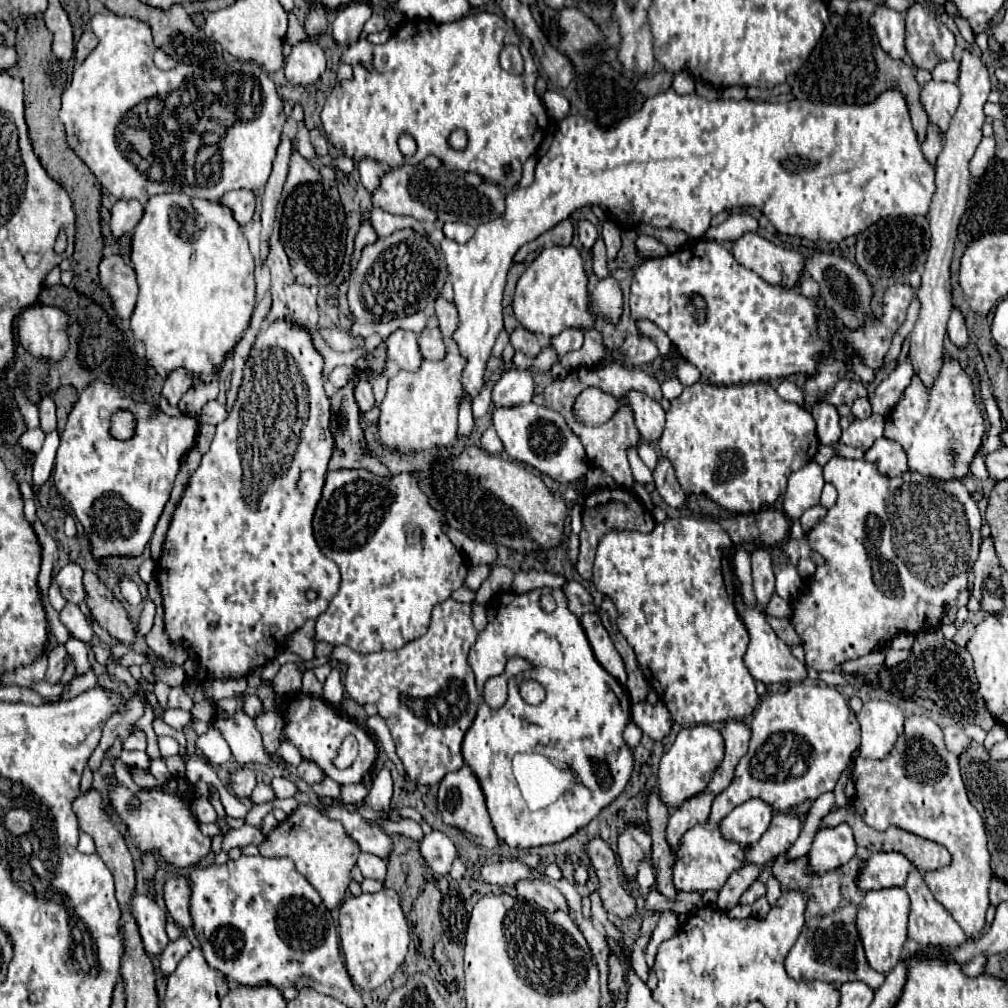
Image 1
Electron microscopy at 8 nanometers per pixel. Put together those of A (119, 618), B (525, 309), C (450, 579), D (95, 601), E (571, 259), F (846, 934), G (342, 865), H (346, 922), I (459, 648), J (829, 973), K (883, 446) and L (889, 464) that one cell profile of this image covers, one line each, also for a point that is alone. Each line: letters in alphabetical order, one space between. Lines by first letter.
A D
B E
C
F J
G
H
I
K L

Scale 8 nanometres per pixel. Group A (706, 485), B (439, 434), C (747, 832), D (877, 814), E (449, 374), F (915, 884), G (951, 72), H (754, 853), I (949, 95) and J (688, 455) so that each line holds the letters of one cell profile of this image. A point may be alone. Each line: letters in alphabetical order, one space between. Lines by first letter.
A J
B E
C
D
F
G
H
I

